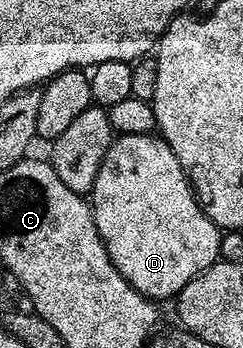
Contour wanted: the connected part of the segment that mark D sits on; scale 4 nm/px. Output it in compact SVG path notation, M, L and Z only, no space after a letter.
M123 134L115 137L104 156L104 164L100 164L100 172L96 176L96 184L92 191L92 209L94 211L94 223L104 240L104 248L112 260L112 264L116 264L120 276L124 276L124 280L128 280L128 284L132 284L132 288L136 288L136 292L140 292L146 298L155 300L173 299L182 291L184 284L188 284L188 280L192 280L200 272L207 270L211 264L219 261L218 249L220 248L222 234L216 223L202 211L198 199L194 197L194 192L190 188L190 181L187 180L186 173L180 168L180 160L176 160L172 148L160 136L154 134Z

